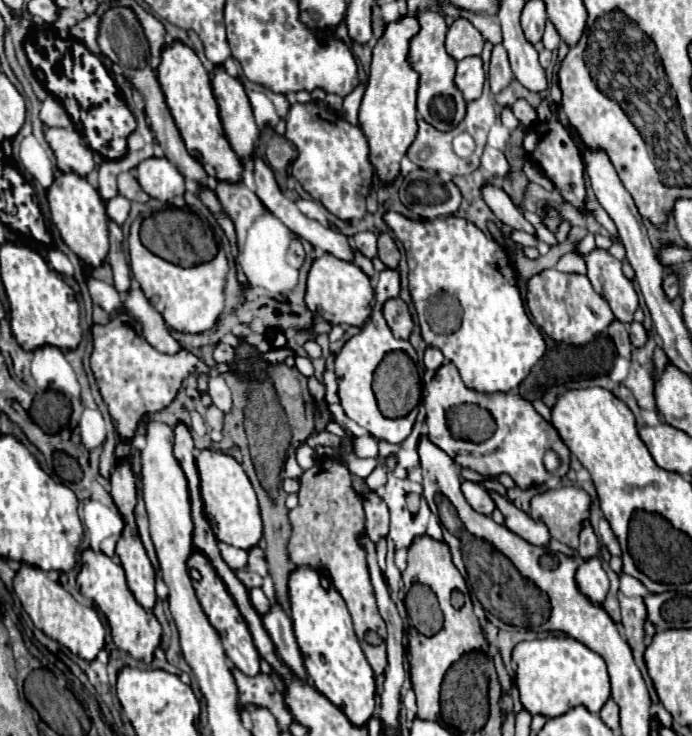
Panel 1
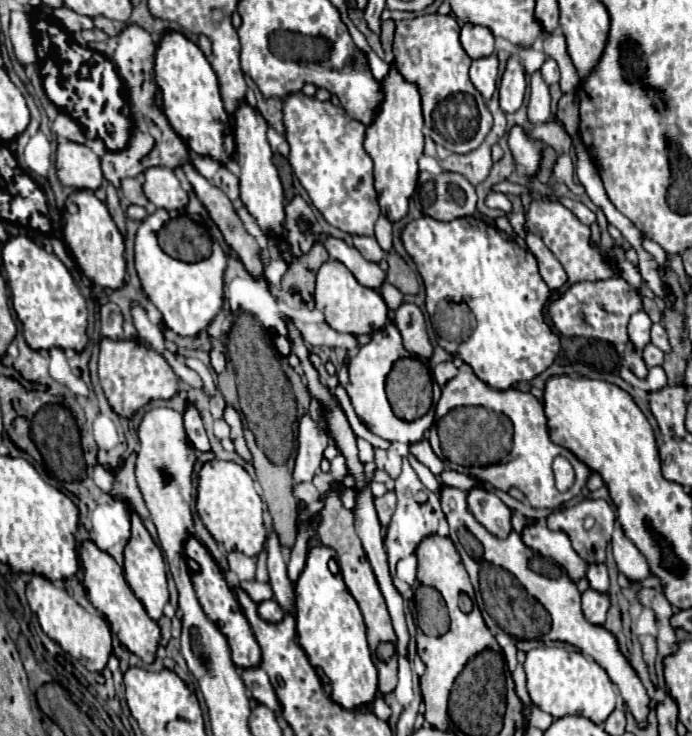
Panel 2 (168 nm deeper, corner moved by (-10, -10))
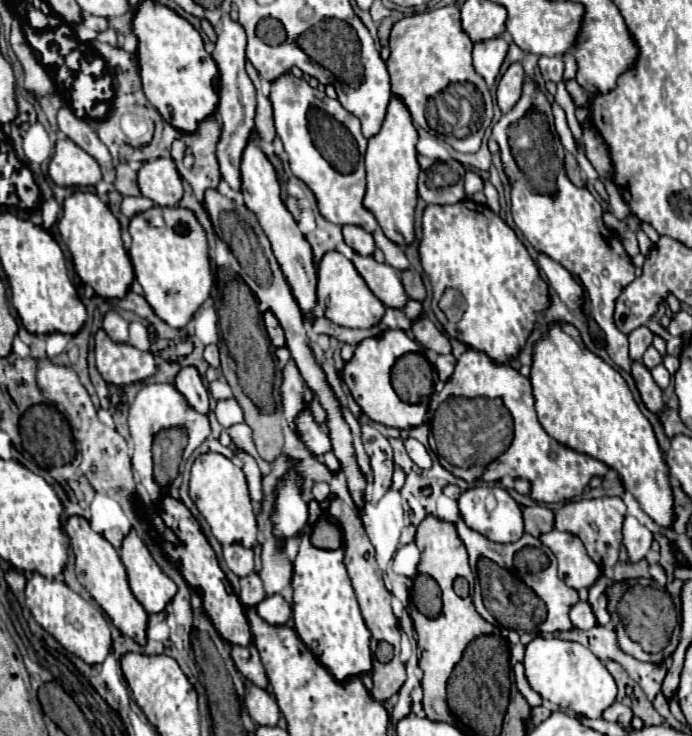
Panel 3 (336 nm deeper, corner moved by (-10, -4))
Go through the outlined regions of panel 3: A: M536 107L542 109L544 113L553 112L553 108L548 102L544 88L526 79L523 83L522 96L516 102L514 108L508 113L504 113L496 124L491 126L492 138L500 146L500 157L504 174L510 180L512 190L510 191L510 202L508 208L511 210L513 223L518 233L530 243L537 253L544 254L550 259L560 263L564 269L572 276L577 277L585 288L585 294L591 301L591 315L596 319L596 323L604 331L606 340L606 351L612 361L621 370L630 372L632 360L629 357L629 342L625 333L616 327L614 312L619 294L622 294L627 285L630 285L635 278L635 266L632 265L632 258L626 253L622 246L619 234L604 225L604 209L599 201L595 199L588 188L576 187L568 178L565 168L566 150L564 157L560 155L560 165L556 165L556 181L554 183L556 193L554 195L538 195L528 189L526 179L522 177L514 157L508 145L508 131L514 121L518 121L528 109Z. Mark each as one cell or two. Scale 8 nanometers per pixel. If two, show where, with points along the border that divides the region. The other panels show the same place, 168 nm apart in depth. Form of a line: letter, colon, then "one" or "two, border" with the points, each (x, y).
A: one

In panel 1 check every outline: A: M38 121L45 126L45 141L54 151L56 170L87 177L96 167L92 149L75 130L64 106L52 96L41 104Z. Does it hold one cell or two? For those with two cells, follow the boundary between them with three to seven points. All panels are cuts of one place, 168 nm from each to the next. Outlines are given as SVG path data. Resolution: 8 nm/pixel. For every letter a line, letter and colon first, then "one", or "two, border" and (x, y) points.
A: two, border (73, 127), (48, 126), (45, 128)

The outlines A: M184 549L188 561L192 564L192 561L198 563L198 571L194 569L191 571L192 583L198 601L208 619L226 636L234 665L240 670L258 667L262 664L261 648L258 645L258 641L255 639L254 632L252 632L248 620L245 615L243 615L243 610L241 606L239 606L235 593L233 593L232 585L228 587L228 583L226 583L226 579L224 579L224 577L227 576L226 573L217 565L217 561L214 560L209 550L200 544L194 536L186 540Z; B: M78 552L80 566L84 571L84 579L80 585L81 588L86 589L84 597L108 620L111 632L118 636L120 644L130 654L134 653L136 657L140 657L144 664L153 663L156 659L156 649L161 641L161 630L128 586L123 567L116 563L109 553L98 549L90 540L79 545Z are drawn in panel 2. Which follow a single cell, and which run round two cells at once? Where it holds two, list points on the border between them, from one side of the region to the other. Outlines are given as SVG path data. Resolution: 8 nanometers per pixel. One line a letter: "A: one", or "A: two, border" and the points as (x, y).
A: one
B: one

